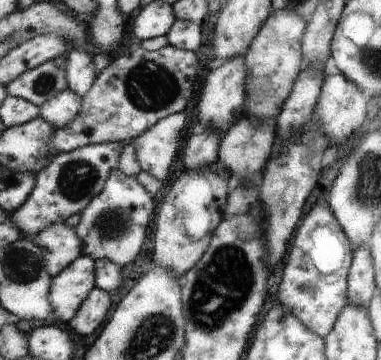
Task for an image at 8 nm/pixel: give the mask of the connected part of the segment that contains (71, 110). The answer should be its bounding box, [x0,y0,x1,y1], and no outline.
[42,88,84,129]

